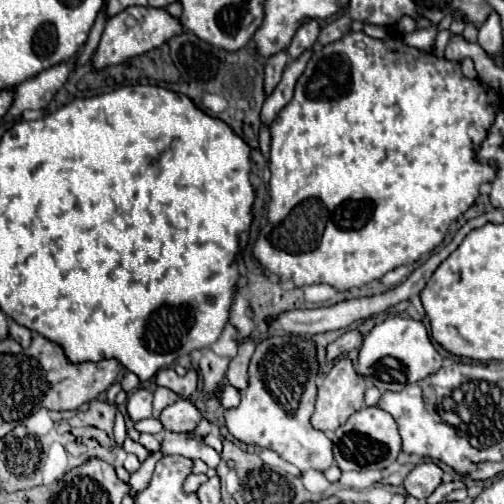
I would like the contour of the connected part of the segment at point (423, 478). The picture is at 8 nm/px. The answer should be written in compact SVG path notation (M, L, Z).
M423 462L407 474L403 486L407 494L415 496L417 500L425 500L441 484L441 476L443 476L443 470L437 464Z

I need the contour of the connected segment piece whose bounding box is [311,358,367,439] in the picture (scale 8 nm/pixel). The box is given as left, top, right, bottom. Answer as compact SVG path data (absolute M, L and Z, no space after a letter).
M339 358L335 362L335 366L331 368L331 372L325 376L325 380L319 386L319 394L317 394L317 404L315 404L315 412L311 416L311 424L313 428L323 431L329 439L333 439L335 430L347 422L347 418L363 408L363 392L365 392L367 384L363 380L363 376L359 376L359 372L355 372L353 362L349 358Z

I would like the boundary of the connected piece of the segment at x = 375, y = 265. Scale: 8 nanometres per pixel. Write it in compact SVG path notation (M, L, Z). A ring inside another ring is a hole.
M347 32L341 40L327 44L321 52L313 54L307 62L305 72L295 84L295 94L289 106L285 106L279 116L269 126L271 132L271 150L269 150L269 206L267 206L267 220L273 226L269 234L259 234L253 244L253 258L261 264L265 272L279 276L281 282L293 280L295 286L305 284L329 284L337 290L359 288L373 280L383 278L389 270L417 262L419 258L431 254L445 238L449 224L457 220L469 206L475 204L479 196L479 186L483 182L491 182L495 178L493 166L483 166L475 162L475 152L487 136L489 126L495 120L499 110L499 94L495 90L483 88L479 80L469 80L463 76L459 62L447 62L443 58L435 58L427 52L417 52L401 42L399 36L389 36L385 40L369 38L365 32ZM317 200L325 206L315 208Z

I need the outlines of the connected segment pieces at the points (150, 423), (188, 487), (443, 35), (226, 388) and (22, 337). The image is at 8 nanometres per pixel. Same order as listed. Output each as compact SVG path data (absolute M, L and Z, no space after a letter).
M155 418L135 422L135 430L137 430L137 432L149 432L149 434L157 434L157 432L161 432L161 428L163 428L161 420L155 420Z
M190 474L183 483L183 489L188 494L196 493L199 486L207 480L208 477L205 474Z
M443 30L440 31L435 39L435 44L434 44L434 53L436 54L437 57L443 57L444 56L444 50L450 40L451 33L450 30Z
M223 384L219 388L219 400L223 408L235 408L239 404L239 390L233 388L231 384Z
M11 322L11 326L9 326L9 336L11 336L15 342L19 342L23 348L27 348L27 344L31 344L31 330L25 328L25 326L21 326L21 324L17 324L17 322Z

